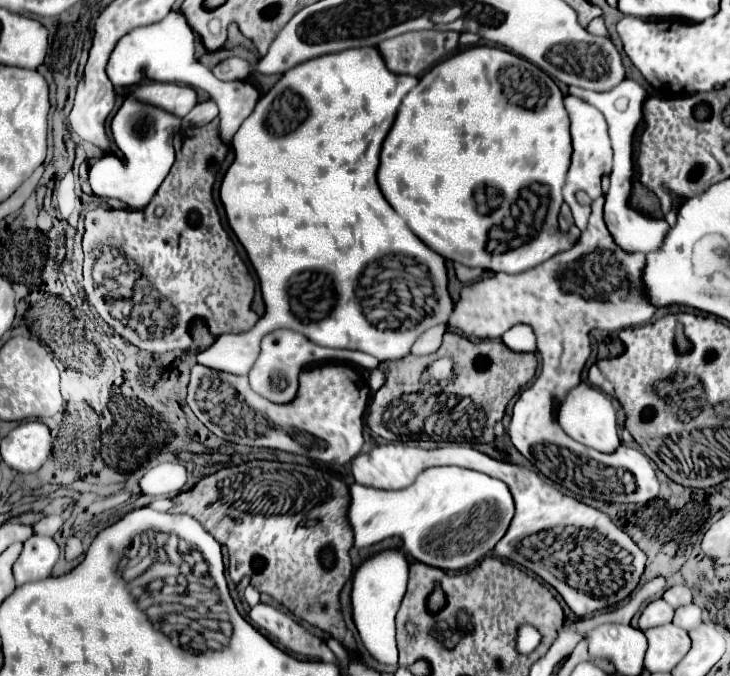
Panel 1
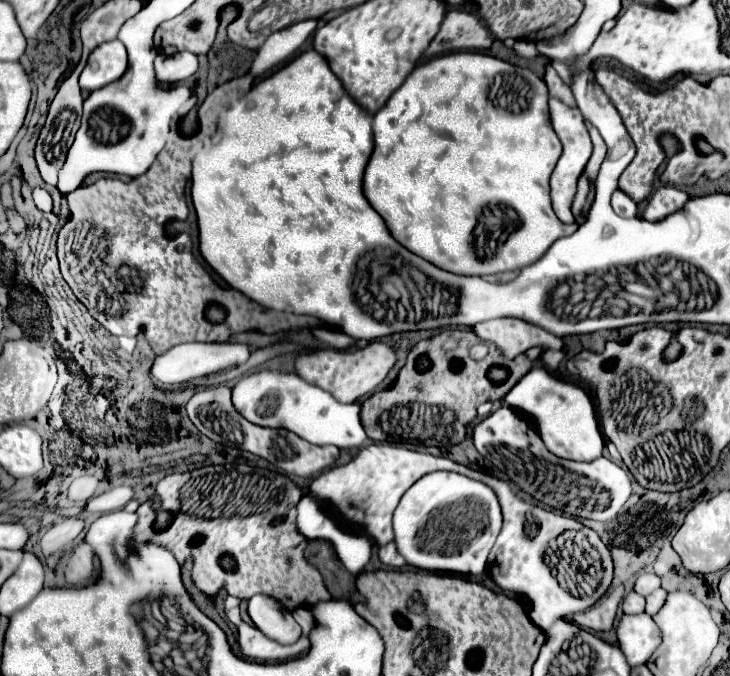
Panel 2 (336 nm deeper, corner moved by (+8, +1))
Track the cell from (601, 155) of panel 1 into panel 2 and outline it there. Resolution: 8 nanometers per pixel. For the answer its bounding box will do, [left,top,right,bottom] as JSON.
[549,98,591,224]

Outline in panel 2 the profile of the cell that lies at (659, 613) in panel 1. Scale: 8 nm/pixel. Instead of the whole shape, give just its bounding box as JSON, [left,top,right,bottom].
[623,592,645,614]

